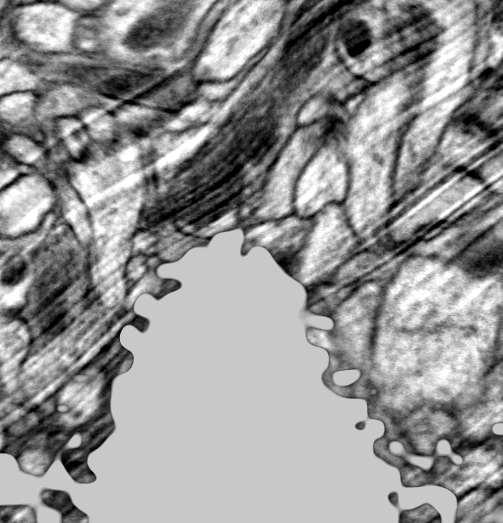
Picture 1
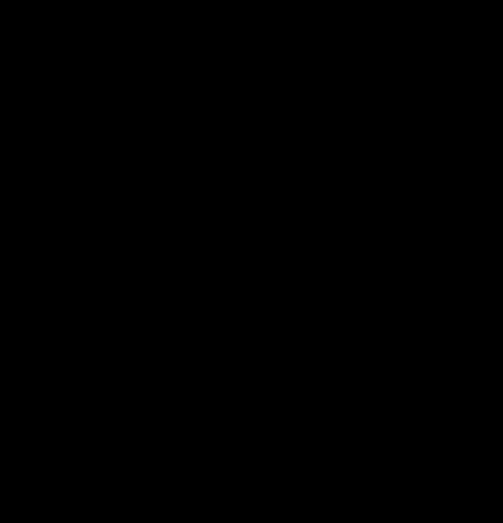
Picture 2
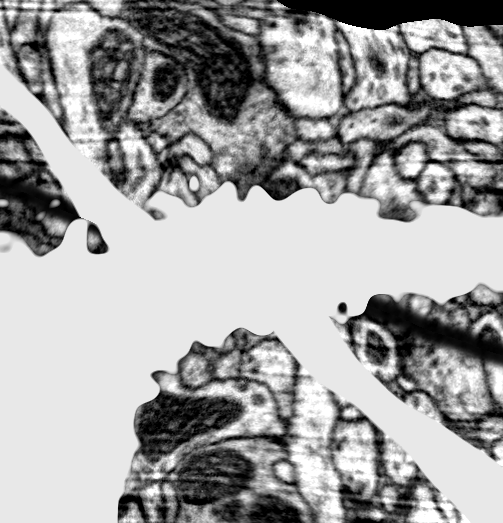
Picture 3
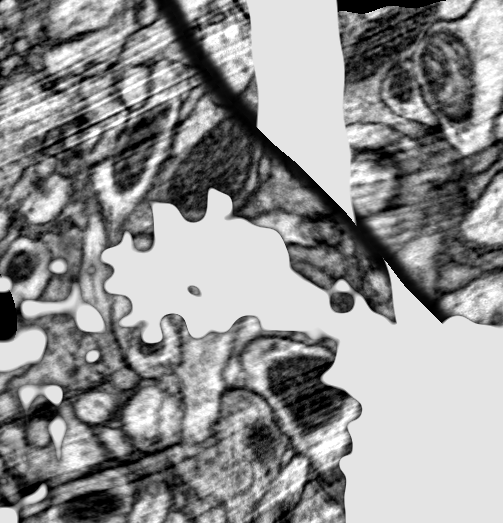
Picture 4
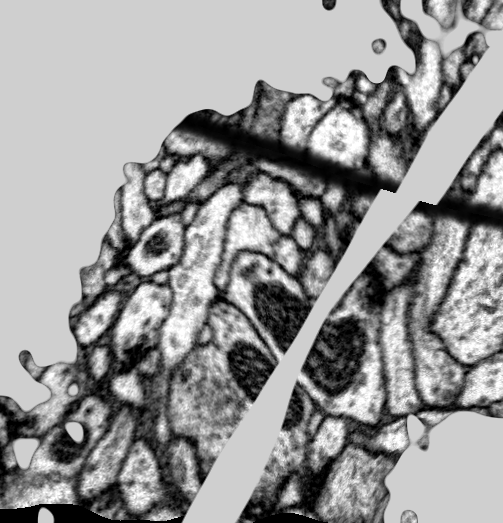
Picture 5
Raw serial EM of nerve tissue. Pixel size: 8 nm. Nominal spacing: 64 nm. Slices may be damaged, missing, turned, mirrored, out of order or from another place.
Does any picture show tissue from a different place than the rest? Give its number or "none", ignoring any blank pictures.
none

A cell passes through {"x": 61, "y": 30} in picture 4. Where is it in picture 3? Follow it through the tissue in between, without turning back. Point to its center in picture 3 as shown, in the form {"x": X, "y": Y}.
{"x": 441, "y": 75}

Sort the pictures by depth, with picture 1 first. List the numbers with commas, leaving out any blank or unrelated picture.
1, 3, 5, 4

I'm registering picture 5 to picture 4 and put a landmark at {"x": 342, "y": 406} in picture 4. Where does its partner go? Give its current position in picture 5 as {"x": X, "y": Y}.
{"x": 361, "y": 369}

